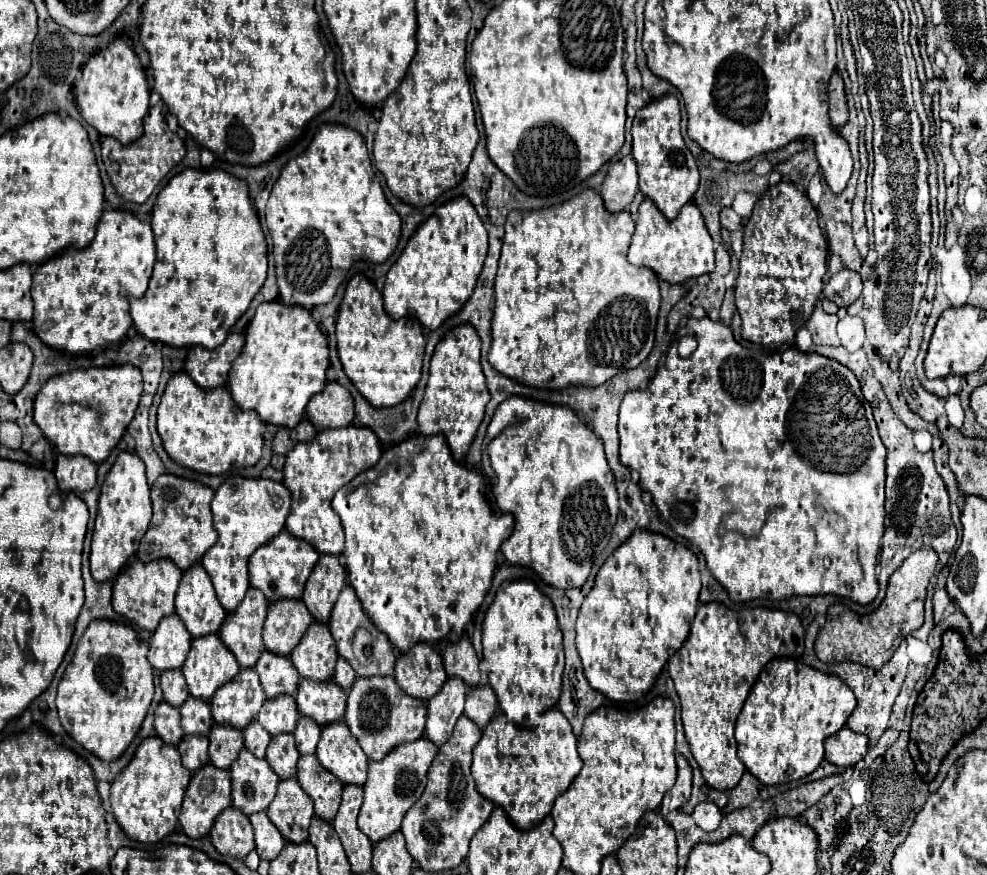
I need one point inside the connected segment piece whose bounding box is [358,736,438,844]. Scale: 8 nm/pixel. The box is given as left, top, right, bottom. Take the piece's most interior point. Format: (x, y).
(394, 784)

